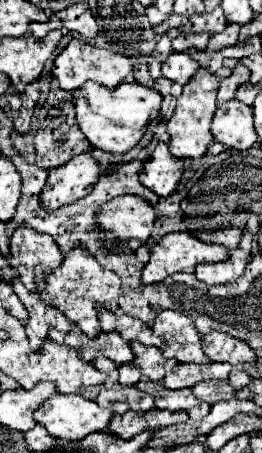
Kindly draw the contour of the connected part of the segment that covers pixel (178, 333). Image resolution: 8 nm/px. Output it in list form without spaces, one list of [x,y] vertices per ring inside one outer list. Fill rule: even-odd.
[[[160,311],[152,323],[156,335],[164,335],[166,343],[162,351],[170,349],[168,357],[174,357],[180,363],[208,363],[208,357],[202,349],[202,339],[188,317],[178,311]]]

